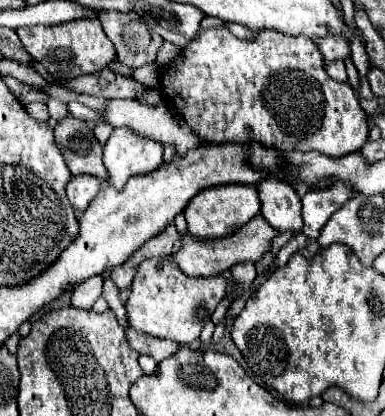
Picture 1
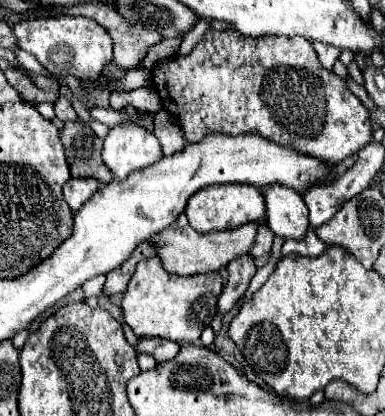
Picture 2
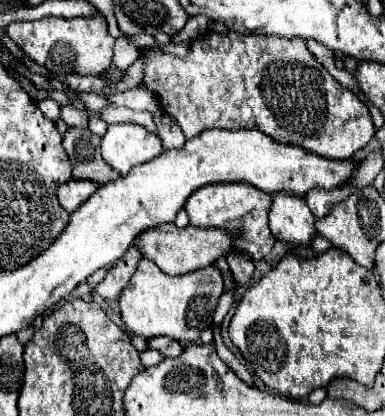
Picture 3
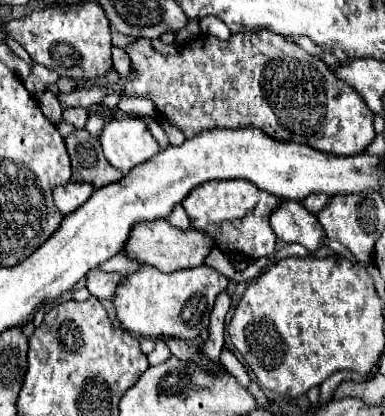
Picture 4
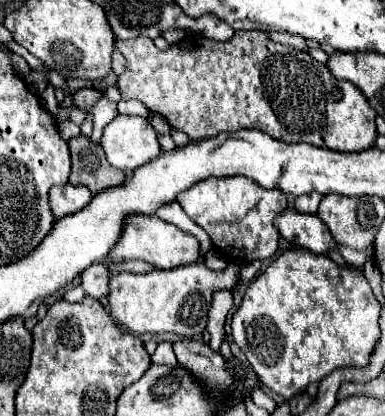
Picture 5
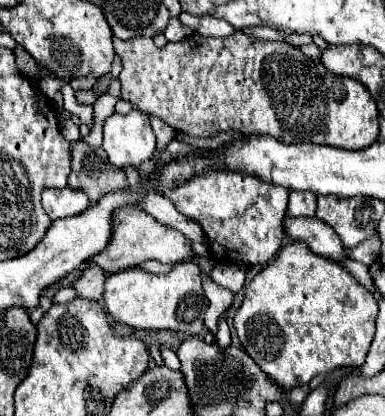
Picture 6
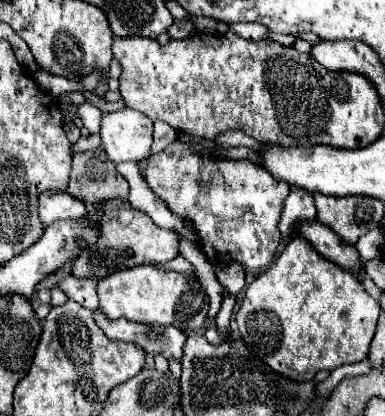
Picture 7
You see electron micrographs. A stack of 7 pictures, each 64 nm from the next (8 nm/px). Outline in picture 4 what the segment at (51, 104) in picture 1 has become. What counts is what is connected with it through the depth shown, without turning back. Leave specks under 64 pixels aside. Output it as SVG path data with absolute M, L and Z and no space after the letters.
M64 108L62 120L72 124L74 128L84 128L86 120L88 120L88 110L84 110L84 108Z

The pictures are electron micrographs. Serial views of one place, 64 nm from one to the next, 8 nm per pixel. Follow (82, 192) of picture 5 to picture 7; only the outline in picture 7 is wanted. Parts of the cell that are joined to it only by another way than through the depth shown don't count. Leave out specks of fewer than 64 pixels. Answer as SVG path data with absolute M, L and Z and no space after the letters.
M46 190L40 194L40 220L50 226L56 220L76 220L88 214L88 206L68 192Z

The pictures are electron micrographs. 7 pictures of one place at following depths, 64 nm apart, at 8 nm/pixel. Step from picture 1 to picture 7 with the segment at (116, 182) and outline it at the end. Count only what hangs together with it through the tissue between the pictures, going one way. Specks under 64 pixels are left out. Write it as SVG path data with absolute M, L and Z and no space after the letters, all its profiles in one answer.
M124 108L120 112L106 112L106 114L102 114L100 136L102 136L102 146L114 164L122 164L128 160L142 162L142 160L148 160L148 156L150 156L152 120L130 108Z

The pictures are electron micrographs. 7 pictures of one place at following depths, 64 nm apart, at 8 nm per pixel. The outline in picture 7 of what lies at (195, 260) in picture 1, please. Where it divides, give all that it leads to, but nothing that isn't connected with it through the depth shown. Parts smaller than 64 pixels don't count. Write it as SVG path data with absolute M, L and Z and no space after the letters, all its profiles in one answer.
M110 200L104 204L104 216L100 220L102 236L96 248L90 248L80 256L80 260L72 262L74 276L96 276L104 278L112 272L134 268L140 264L164 264L176 256L180 256L180 236L172 230L164 230L152 222L148 214L130 206L128 200Z

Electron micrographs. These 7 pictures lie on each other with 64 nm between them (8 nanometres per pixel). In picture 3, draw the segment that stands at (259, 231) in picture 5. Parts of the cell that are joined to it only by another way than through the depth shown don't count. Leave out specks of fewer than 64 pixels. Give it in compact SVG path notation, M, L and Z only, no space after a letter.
M208 184L188 198L184 210L194 228L226 228L232 234L240 234L234 246L249 254L252 260L262 260L276 242L268 228L270 194L252 188L252 184Z

